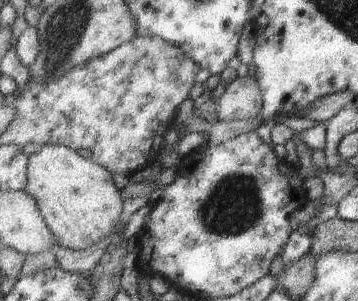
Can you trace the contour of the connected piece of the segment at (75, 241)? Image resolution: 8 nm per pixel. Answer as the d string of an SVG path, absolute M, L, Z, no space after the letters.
M45 145L30 155L28 174L29 184L25 191L37 201L40 213L57 237L59 247L83 250L113 235L124 211L124 200L121 200L120 190L113 183L113 176L104 165L92 158L83 158L79 151L68 146Z

